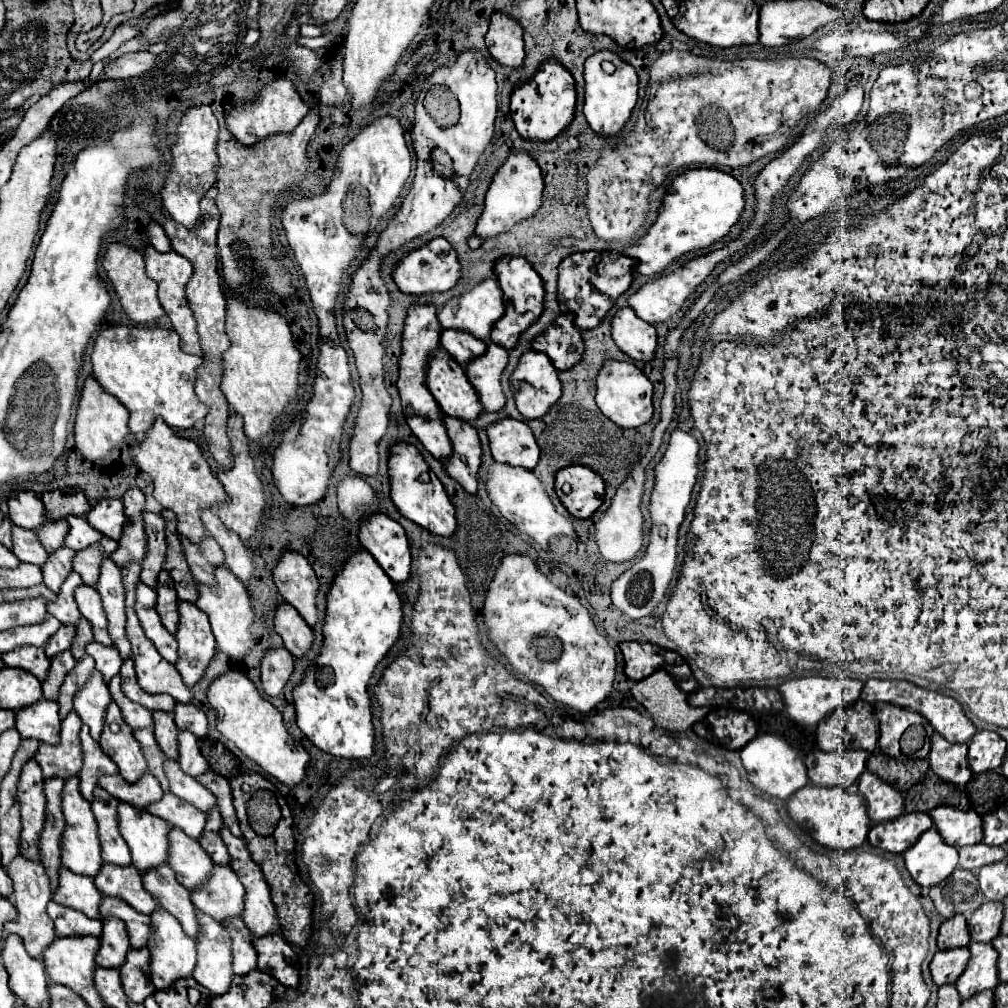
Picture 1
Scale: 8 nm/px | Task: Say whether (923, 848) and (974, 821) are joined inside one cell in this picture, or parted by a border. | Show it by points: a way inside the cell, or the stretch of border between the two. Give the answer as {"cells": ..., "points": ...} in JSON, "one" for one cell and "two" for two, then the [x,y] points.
{"cells":"two","points":[[933,826],[936,826],[936,829],[940,832],[942,839],[944,839],[944,841],[948,843],[948,845],[958,848]]}

